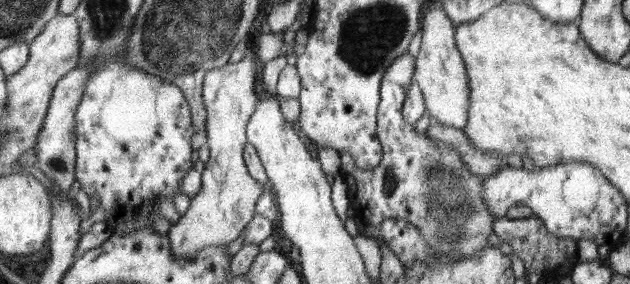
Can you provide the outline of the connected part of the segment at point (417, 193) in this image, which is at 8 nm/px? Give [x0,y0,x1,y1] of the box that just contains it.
[339,53,494,259]

